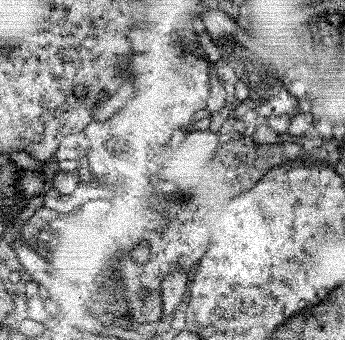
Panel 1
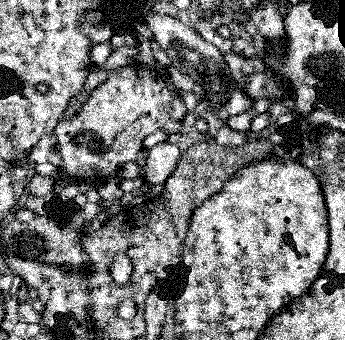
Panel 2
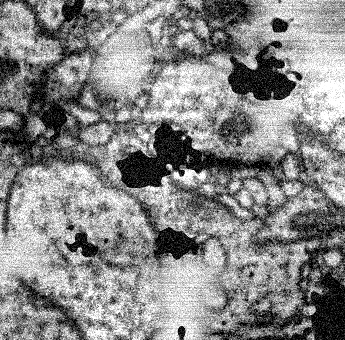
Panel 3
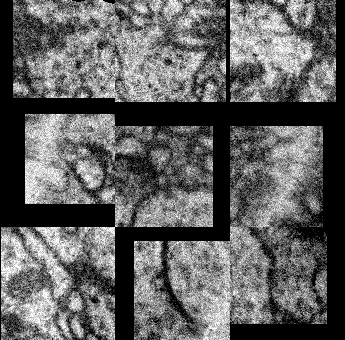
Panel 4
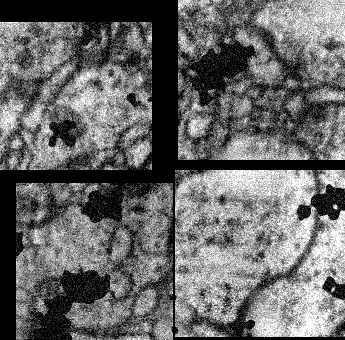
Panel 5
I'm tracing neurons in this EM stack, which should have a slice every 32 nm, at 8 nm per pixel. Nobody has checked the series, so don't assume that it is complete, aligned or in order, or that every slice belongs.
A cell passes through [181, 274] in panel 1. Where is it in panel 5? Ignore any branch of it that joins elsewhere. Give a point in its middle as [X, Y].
[145, 305]

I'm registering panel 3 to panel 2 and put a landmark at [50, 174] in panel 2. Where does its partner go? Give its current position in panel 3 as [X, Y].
[278, 155]

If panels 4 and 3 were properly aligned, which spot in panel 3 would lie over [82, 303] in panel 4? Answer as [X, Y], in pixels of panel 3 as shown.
[296, 145]

